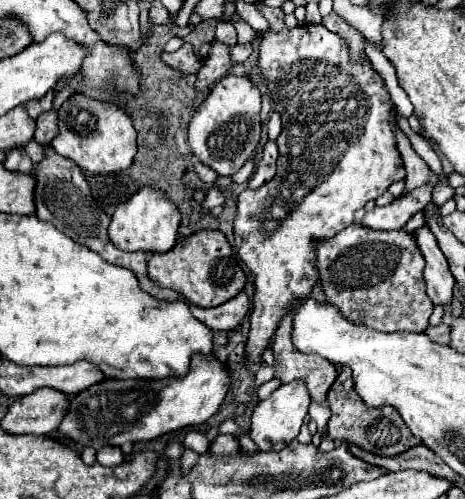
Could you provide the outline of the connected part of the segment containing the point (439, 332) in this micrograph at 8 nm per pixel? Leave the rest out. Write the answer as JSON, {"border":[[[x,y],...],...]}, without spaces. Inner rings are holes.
{"border":[[[439,324],[439,326],[429,326],[425,332],[431,340],[439,342],[439,344],[449,344],[449,326],[447,324]]]}

